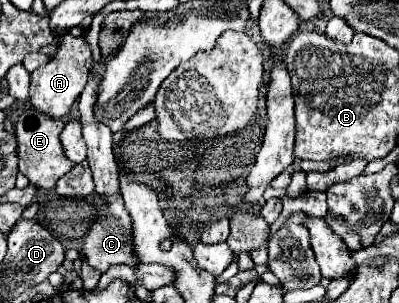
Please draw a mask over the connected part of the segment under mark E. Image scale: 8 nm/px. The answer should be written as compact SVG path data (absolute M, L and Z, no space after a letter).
M30 107L24 109L16 123L16 139L18 139L18 157L20 157L20 173L30 179L32 185L38 189L54 189L56 181L64 177L74 163L64 155L62 143L60 143L60 129L64 129L62 119L50 119L44 113L38 113L38 109Z

